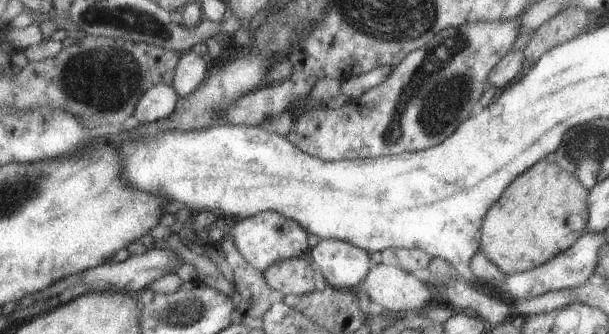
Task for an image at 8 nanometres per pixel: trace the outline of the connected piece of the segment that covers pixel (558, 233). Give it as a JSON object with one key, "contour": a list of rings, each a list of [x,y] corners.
{"contour":[[[539,160],[519,174],[487,208],[479,224],[478,251],[503,274],[529,271],[564,252],[585,233],[587,192],[557,164]]]}

